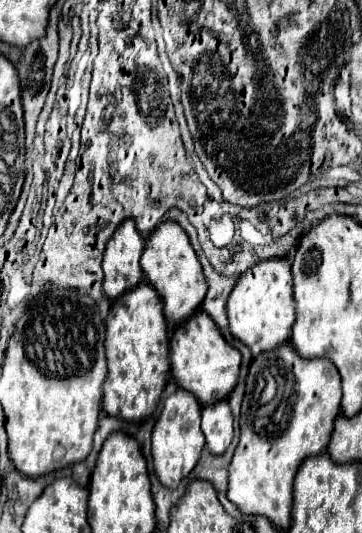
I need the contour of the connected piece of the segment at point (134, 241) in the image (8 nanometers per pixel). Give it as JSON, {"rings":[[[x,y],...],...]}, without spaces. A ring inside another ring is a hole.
{"rings":[[[131,218],[123,220],[115,228],[103,254],[103,292],[107,298],[115,300],[115,296],[121,296],[127,288],[135,288],[135,284],[143,280],[143,270],[139,264],[143,244],[143,236],[137,232]]]}

